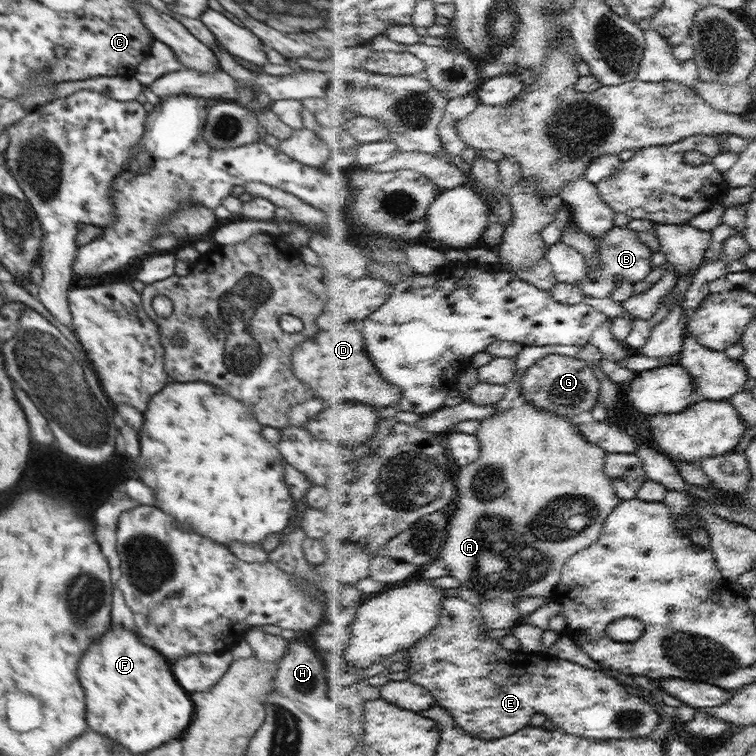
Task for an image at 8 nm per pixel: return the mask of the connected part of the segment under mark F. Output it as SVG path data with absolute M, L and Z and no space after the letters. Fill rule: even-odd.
M112 626L90 644L78 662L78 678L86 692L86 722L90 728L124 744L134 754L172 740L190 724L194 704L172 676L166 658L155 648L144 646L124 626Z

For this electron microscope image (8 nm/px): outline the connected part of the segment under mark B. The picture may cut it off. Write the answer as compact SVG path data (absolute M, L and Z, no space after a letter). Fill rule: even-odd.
M627 226L614 227L602 239L596 238L596 242L600 248L600 265L591 268L588 277L580 285L586 296L594 297L596 301L597 298L610 297L618 282L625 280L636 286L640 282L644 283L654 272L654 252Z

